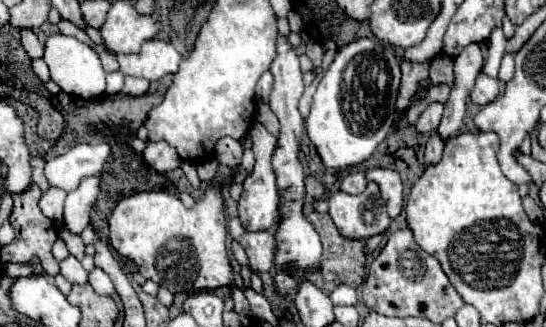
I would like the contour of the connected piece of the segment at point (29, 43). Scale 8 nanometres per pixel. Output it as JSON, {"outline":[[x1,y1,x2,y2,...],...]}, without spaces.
{"outline":[[29,28,21,30,21,44,31,58,41,58,43,56,43,44,39,42,39,38,33,30,29,30]]}

